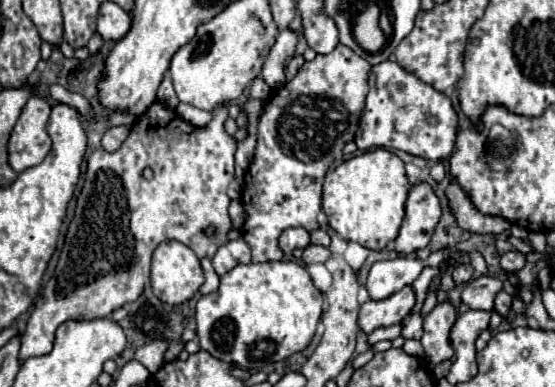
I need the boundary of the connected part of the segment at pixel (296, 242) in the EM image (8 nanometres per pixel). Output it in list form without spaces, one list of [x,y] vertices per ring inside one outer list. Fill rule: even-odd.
[[[290,228],[280,238],[280,246],[282,246],[286,256],[290,256],[294,248],[302,248],[304,250],[308,244],[310,244],[310,234],[306,230],[302,230],[302,228]]]

